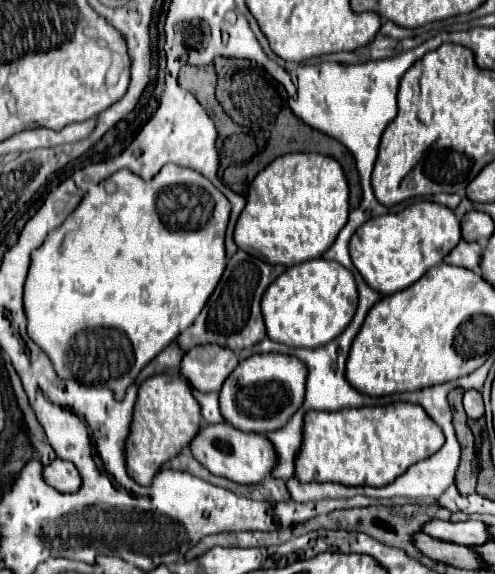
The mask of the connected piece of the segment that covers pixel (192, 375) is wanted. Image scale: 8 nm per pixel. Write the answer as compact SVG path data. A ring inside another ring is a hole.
M220 345L192 347L180 363L180 373L190 381L196 391L220 391L224 379L238 365L234 351Z

